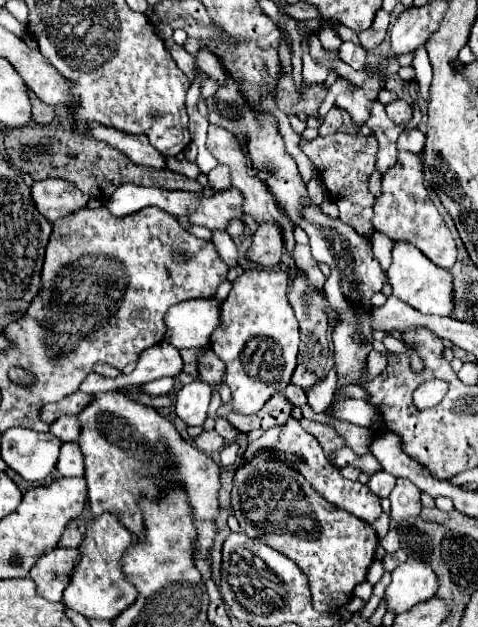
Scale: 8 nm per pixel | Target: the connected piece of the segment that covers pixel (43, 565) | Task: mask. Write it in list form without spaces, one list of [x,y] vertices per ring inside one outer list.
[[[55,548],[55,552],[41,556],[41,560],[31,568],[31,580],[35,582],[37,592],[51,602],[61,602],[63,590],[67,588],[69,574],[77,558],[77,550],[65,548]]]

